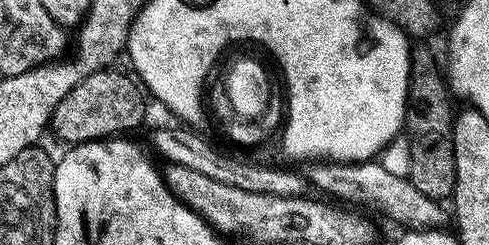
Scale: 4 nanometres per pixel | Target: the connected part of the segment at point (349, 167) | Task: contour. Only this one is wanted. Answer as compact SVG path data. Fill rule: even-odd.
M318 159L312 163L306 164L303 169L303 176L306 182L318 185L327 193L331 193L332 198L341 199L343 197L349 199L355 197L365 201L371 201L375 206L382 209L393 220L399 224L405 225L409 229L435 229L446 224L447 213L443 208L442 202L433 201L427 195L423 195L423 191L419 191L410 183L408 176L400 177L391 171L387 171L382 167L380 160L372 161L362 160L345 160L326 161Z

